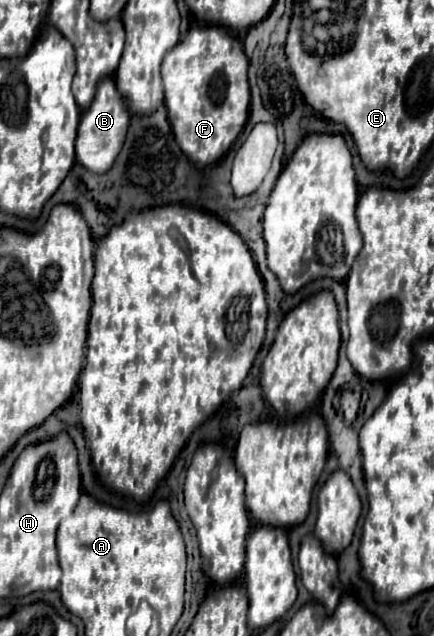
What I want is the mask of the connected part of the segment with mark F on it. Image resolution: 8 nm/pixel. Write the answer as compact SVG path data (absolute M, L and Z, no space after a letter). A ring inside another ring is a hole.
M191 27L187 35L165 55L161 77L169 123L181 151L197 165L219 161L237 135L249 113L249 59L243 45L225 27Z

